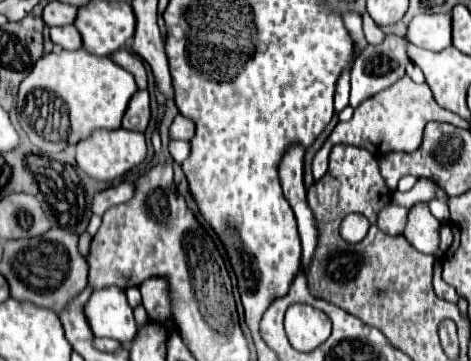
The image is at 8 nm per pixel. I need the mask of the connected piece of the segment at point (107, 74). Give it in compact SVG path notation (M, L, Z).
M57 49L43 55L33 71L25 77L19 87L19 105L25 105L25 97L35 89L53 91L61 97L69 109L69 143L79 143L81 139L89 137L95 129L119 129L123 113L131 95L137 91L135 79L109 57L91 55L85 49L65 51Z

